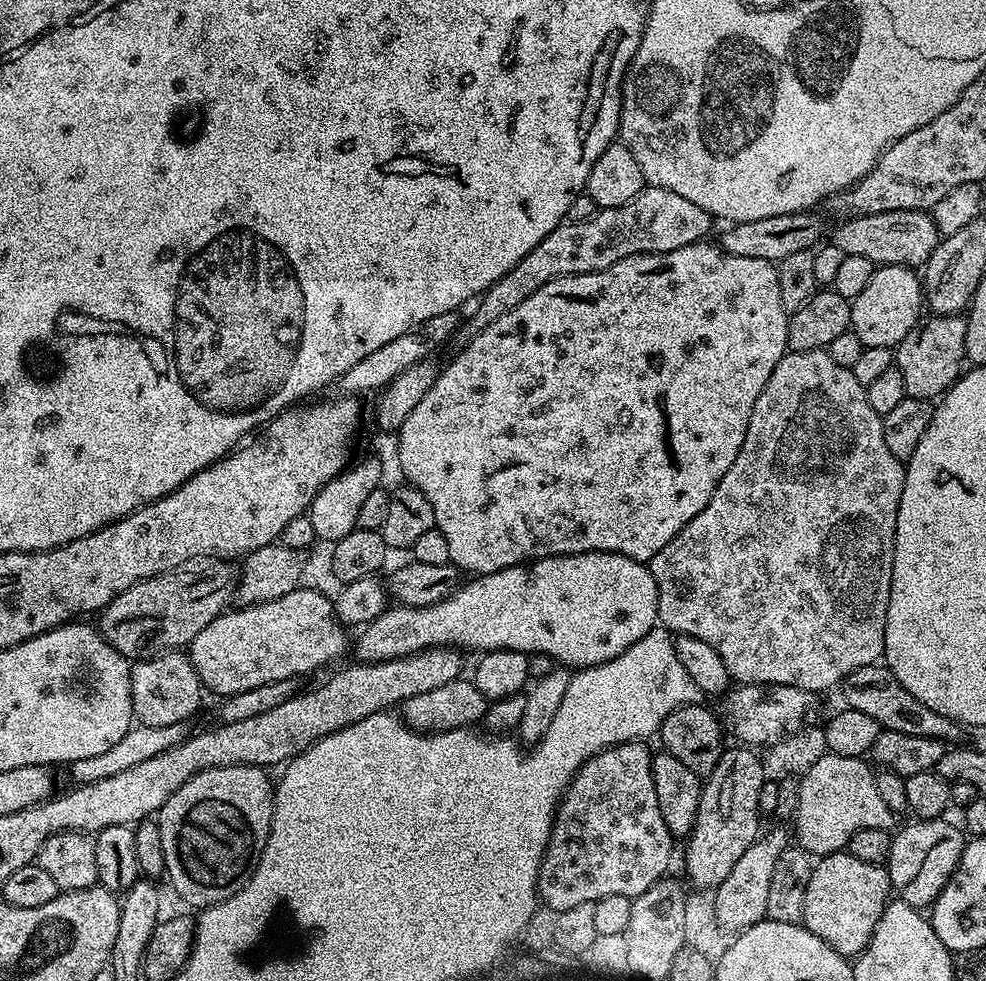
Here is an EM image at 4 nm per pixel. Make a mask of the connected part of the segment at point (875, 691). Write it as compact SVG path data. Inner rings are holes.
M877 662L854 670L849 676L844 677L843 688L843 703L874 718L874 722L878 722L883 731L918 734L920 738L934 738L945 742L959 741L956 739L962 732L961 725L930 710L930 706L925 706L923 702L918 702L918 698L914 698L914 694L910 694L910 690L906 690L906 686L902 686L902 682L898 682L898 678L894 678L892 671L883 663Z

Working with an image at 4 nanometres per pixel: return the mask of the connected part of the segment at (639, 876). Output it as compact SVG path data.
M631 740L602 749L578 769L576 777L564 789L536 879L539 899L543 903L545 900L553 913L565 912L570 910L570 906L578 906L582 902L595 904L602 898L610 898L610 894L635 898L669 875L668 863L672 860L674 837L670 830L666 830L666 822L662 822L658 794L654 794L654 752L644 744L647 743Z

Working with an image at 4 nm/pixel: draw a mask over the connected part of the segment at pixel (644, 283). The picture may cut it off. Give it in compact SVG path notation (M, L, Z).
M708 243L687 244L678 250L669 252L638 254L630 258L622 258L618 262L614 262L614 266L601 272L563 276L554 282L546 282L546 286L542 286L542 290L534 290L534 294L530 294L530 298L526 298L526 302L514 306L514 310L510 310L510 314L502 314L502 318L498 318L498 322L490 322L490 326L486 326L486 330L482 330L482 334L478 334L478 338L474 338L465 348L459 349L455 353L457 356L445 368L443 365L439 369L434 386L430 386L430 390L426 390L422 402L418 402L418 406L414 406L414 410L410 410L410 418L406 418L406 422L402 422L402 426L398 429L400 441L396 444L396 460L400 463L401 474L408 479L405 481L411 487L422 490L422 494L426 494L426 499L430 501L430 506L434 506L435 528L446 537L450 550L450 561L460 569L461 573L485 576L494 574L498 570L506 570L519 564L541 560L547 556L569 556L579 552L617 552L631 560L651 562L654 554L658 554L658 550L662 550L662 546L666 546L666 542L674 539L704 509L706 502L710 502L718 482L722 482L722 478L726 478L726 470L730 470L730 466L734 466L734 458L738 458L738 450L742 450L742 442L746 438L746 426L750 426L750 414L754 410L754 402L758 402L758 394L762 394L762 386L766 386L766 382L770 382L770 374L774 374L774 366L778 366L778 362L784 357L785 352L789 351L790 313L782 306L782 294L778 294L777 265L773 261L762 258L738 258L738 254L730 254L715 243L712 243L713 245Z

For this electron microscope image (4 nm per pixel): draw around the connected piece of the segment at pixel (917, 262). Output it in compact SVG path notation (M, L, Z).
M894 210L886 214L869 216L849 216L839 221L836 229L831 229L830 242L838 246L845 256L870 258L877 266L893 264L916 270L924 265L938 243L936 224L928 212L918 210Z

